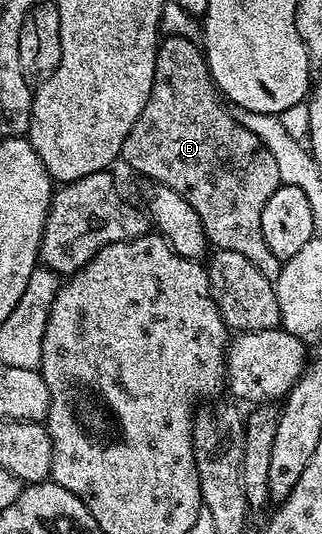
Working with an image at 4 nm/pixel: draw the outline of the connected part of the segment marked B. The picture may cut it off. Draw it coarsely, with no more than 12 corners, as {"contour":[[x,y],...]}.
{"contour":[[161,38],[121,160],[265,277],[276,159],[198,41]]}

